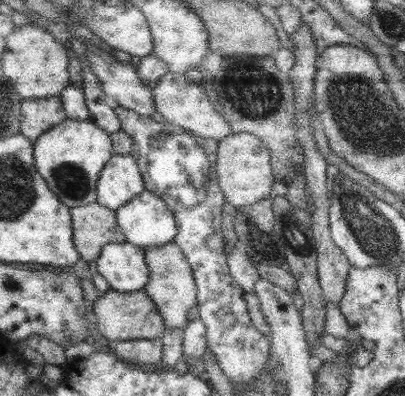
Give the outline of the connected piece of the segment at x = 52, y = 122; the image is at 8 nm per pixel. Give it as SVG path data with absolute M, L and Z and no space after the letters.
M60 95L48 99L26 99L22 105L23 133L34 143L51 128L69 119Z

